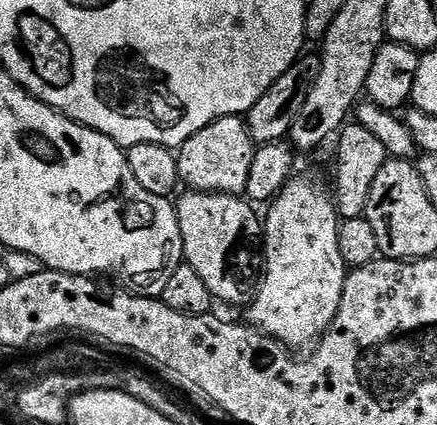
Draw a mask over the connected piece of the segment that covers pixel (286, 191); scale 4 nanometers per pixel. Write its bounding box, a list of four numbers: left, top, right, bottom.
[247,174,347,349]

